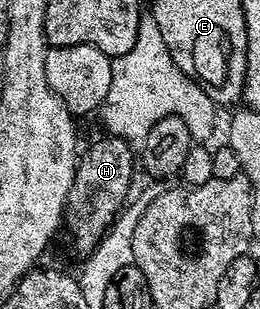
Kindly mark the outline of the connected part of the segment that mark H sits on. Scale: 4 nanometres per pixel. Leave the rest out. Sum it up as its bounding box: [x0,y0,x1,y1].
[65,135,137,255]

